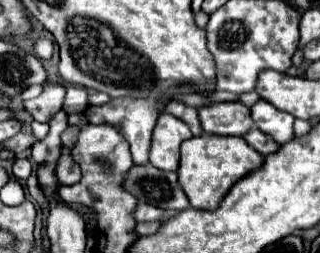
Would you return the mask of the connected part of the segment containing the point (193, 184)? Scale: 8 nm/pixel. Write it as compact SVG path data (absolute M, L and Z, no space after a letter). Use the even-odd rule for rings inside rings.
M199 135L181 143L181 163L177 169L179 185L183 187L193 209L213 211L225 193L237 183L243 175L257 169L263 163L263 157L251 149L243 137L221 137L221 135Z

